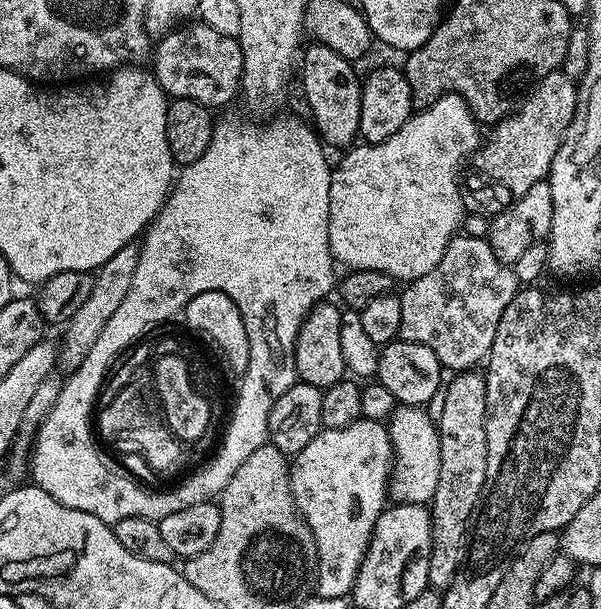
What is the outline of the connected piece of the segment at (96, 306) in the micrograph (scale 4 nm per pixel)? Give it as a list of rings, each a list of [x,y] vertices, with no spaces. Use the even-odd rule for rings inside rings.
[[[139,245],[118,248],[118,252],[114,252],[114,256],[110,256],[110,260],[106,260],[106,264],[102,264],[100,269],[95,271],[94,288],[90,288],[90,300],[86,300],[86,304],[82,304],[78,312],[74,312],[72,321],[67,323],[65,329],[68,331],[64,334],[64,343],[59,343],[58,362],[61,367],[75,368],[82,364],[82,360],[86,360],[90,348],[96,345],[98,336],[102,336],[106,320],[110,320],[110,316],[118,312],[118,304],[126,300],[126,292],[130,292],[130,284],[134,284],[134,268],[138,268],[139,259]]]

